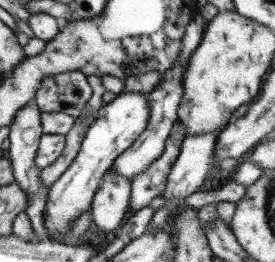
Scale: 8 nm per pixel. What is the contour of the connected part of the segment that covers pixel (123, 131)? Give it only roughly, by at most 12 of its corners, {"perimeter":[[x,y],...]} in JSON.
{"perimeter":[[120,92],[96,113],[49,187],[52,240],[91,209],[113,161],[148,125],[148,94]]}

